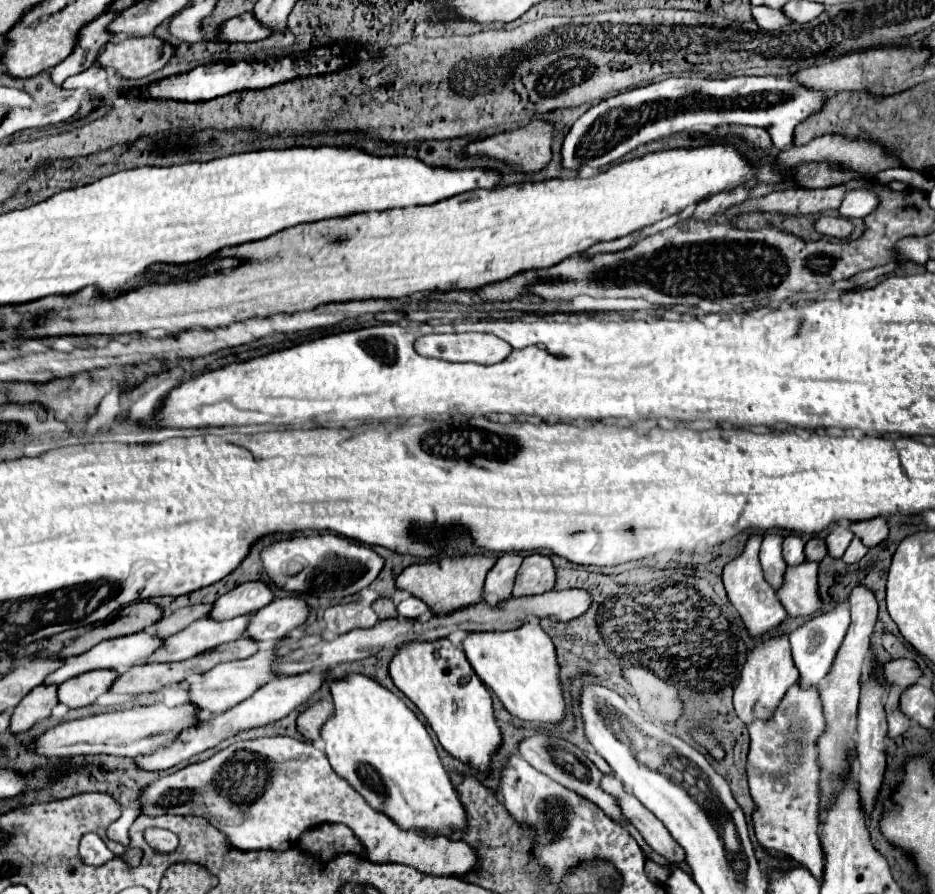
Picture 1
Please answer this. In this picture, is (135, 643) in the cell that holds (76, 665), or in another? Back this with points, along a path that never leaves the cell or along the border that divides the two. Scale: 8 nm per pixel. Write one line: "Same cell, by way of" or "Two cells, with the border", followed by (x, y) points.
Same cell, by way of (106, 656)

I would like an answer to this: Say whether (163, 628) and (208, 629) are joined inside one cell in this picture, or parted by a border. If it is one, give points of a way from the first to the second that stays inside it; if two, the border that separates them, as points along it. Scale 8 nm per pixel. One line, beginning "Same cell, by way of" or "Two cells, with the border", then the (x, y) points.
Two cells, with the border (164, 638), (171, 636), (172, 634), (181, 632), (184, 628), (190, 626), (191, 623), (209, 617)

